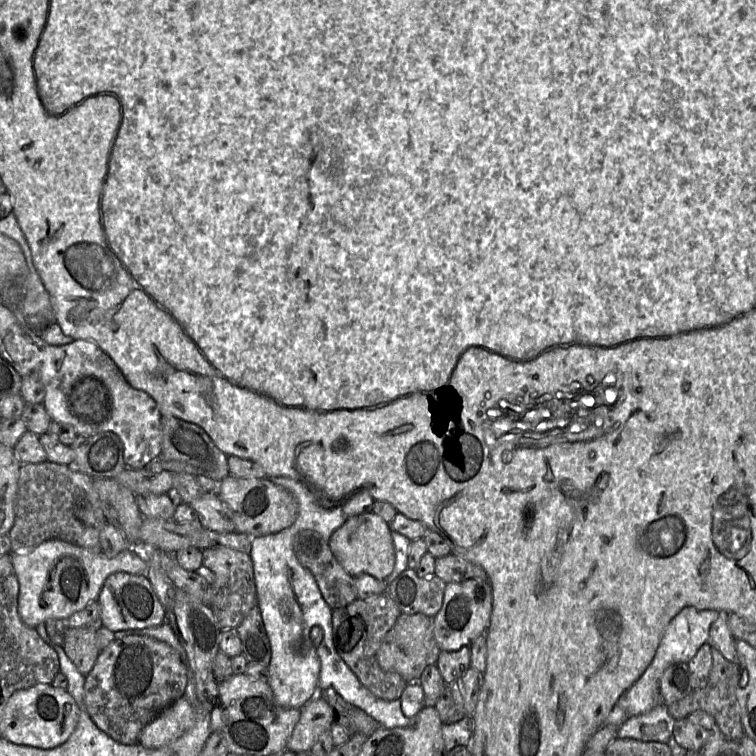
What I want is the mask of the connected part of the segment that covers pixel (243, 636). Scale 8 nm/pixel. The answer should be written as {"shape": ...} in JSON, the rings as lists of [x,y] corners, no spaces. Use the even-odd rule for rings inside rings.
{"shape":[[[259,606],[253,607],[236,628],[242,644],[242,654],[249,664],[269,667],[271,645]]]}

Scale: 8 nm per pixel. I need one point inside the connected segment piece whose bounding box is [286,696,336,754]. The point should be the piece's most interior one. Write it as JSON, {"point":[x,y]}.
{"point":[317,716]}

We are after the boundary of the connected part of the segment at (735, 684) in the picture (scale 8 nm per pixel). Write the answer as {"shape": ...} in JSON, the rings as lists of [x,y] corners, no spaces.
{"shape":[[[711,647],[712,667],[705,687],[696,689],[683,699],[667,704],[670,715],[675,719],[685,719],[691,713],[703,711],[711,715],[717,728],[727,739],[739,742],[744,737],[737,690],[740,688],[741,667],[728,661],[716,648]]]}

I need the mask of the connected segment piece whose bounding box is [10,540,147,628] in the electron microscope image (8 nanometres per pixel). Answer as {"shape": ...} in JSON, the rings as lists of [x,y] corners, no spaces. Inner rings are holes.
{"shape":[[[59,540],[45,541],[32,550],[10,553],[19,584],[18,613],[22,622],[36,628],[48,619],[64,619],[95,602],[108,576],[122,572],[145,575],[144,554],[127,549],[114,557],[105,556],[99,549],[78,547]]]}

